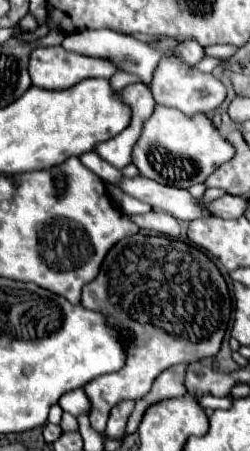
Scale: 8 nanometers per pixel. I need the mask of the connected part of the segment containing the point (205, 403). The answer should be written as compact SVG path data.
M201 396L199 398L199 404L203 408L211 408L211 410L217 410L217 408L229 408L231 406L231 398L213 398L213 396Z

